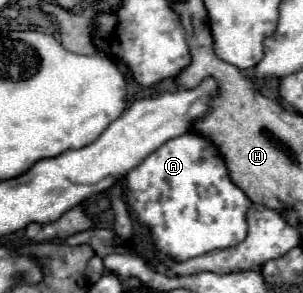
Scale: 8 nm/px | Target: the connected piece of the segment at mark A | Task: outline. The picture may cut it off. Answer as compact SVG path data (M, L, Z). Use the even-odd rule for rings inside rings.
M198 132L168 140L126 176L126 200L136 220L150 230L160 256L184 262L240 244L246 238L250 198L230 180L220 150Z

